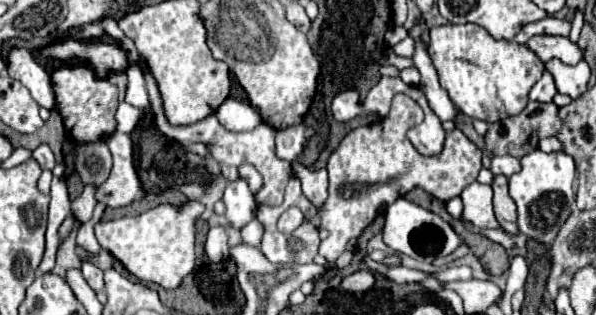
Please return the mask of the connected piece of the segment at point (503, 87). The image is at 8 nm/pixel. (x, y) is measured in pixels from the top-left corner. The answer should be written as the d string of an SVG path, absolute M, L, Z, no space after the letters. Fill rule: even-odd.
M441 25L429 31L429 57L439 75L441 87L449 93L453 105L471 119L495 123L517 115L527 105L531 87L543 73L543 61L515 41L497 41L479 25Z

